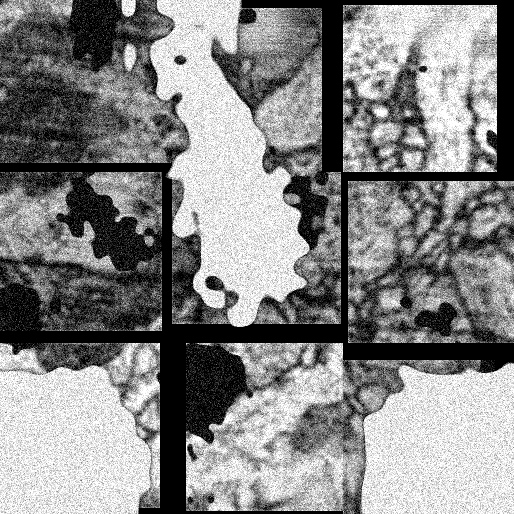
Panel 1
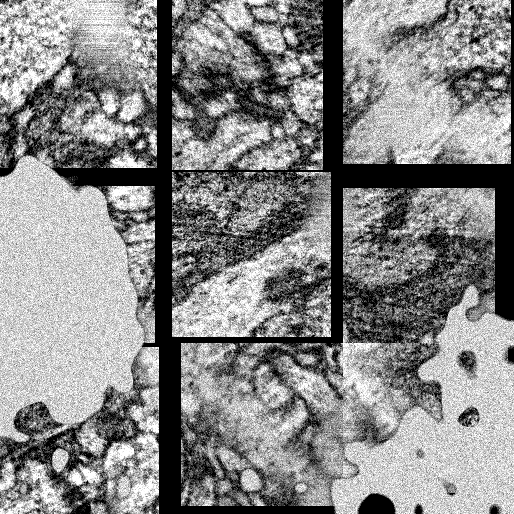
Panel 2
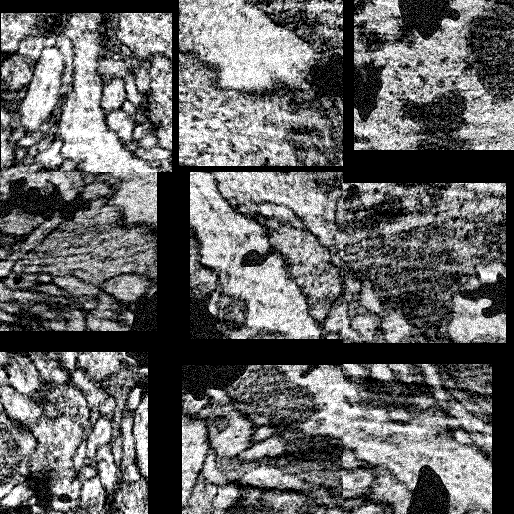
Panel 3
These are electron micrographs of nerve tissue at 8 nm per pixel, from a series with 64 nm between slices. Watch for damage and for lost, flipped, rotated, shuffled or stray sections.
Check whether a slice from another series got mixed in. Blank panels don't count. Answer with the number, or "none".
none

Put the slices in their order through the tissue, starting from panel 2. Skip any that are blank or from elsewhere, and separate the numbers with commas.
2, 3, 1

